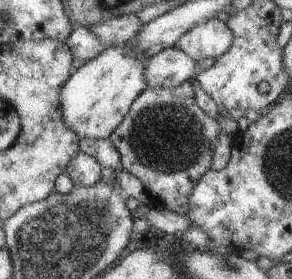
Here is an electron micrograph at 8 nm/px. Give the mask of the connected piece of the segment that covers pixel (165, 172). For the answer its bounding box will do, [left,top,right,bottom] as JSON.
[108,81,219,216]

